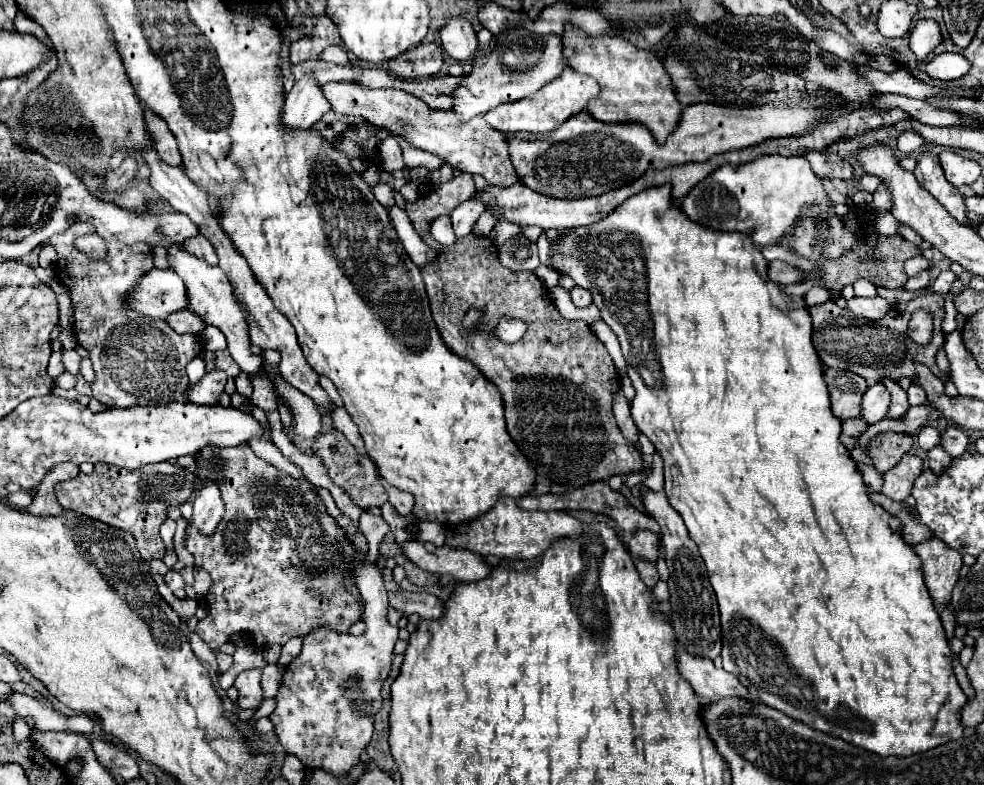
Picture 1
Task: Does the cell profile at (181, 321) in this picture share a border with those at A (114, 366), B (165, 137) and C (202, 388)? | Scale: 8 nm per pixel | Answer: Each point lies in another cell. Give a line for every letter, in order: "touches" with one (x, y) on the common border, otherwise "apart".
A: touches (176, 332)
B: apart
C: apart

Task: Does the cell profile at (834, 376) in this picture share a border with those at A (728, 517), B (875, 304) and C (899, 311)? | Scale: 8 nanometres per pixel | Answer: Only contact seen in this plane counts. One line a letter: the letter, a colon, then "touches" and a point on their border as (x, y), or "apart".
A: touches (829, 395)
B: apart
C: touches (847, 370)

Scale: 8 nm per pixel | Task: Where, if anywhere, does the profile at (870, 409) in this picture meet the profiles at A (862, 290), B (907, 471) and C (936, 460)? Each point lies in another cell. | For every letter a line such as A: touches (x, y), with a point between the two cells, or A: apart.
A: apart
B: apart
C: apart

